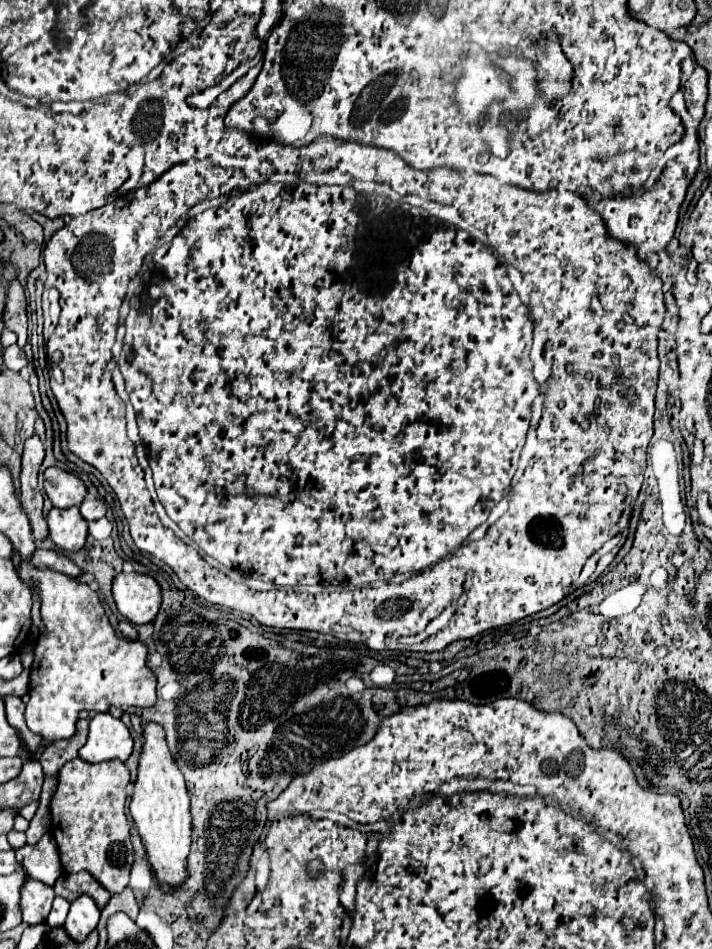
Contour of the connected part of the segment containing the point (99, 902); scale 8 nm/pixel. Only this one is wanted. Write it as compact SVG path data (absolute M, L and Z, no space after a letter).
M88 872L60 876L60 880L54 886L54 892L56 892L56 896L66 898L68 902L74 902L76 896L88 894L100 910L108 904L108 898L112 898L112 894L108 894L108 890L104 890Z

